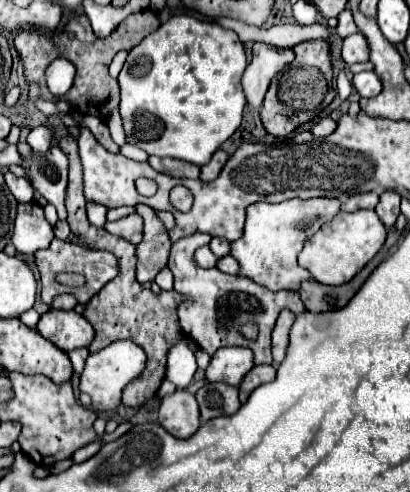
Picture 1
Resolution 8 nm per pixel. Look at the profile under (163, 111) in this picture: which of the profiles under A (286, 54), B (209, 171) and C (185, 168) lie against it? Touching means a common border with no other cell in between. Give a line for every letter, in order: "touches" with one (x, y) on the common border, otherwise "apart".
A: touches (241, 82)
B: touches (210, 157)
C: touches (177, 158)

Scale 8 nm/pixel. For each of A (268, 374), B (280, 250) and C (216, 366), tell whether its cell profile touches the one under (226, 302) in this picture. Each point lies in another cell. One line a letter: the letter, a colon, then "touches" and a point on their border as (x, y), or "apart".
A: touches (263, 364)
B: touches (266, 287)
C: touches (237, 346)

